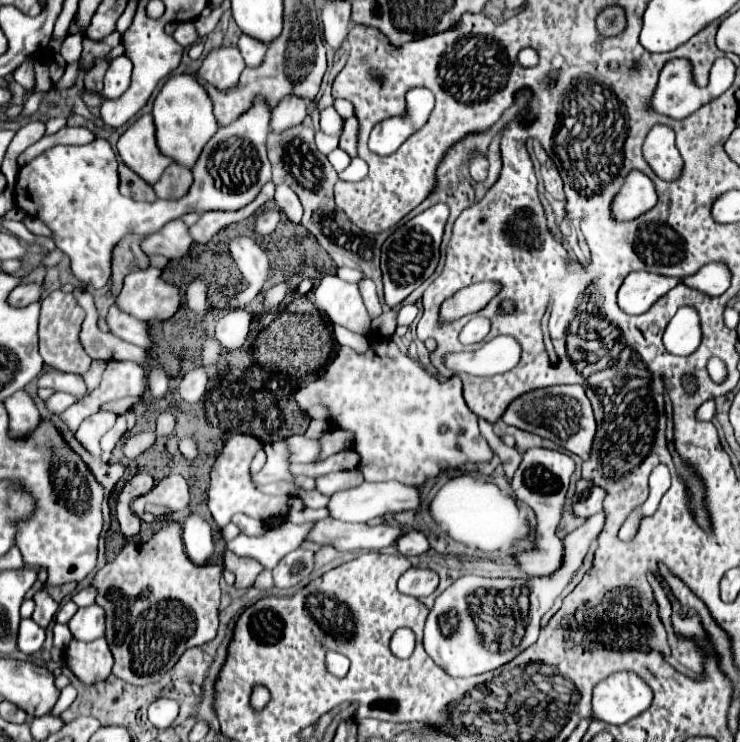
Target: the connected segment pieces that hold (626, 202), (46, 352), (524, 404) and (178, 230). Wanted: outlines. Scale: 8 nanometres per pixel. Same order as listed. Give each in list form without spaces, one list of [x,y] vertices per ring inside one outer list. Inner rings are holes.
[[[632,170],[612,202],[612,212],[616,220],[630,220],[656,204],[654,183],[644,173]]]
[[[60,300],[60,320],[42,324],[40,334],[40,356],[46,365],[62,370],[84,374],[92,358],[82,350],[78,332],[84,320],[84,310],[76,300]]]
[[[550,386],[532,390],[520,398],[516,398],[510,408],[504,412],[502,420],[510,426],[534,432],[542,438],[548,438],[560,446],[564,446],[568,452],[578,454],[582,460],[588,460],[590,446],[596,432],[596,422],[592,414],[590,400],[582,386]]]
[[[182,220],[168,222],[162,230],[150,234],[142,242],[142,250],[146,256],[160,254],[166,256],[168,260],[182,258],[192,246],[192,238],[188,234],[188,226]]]

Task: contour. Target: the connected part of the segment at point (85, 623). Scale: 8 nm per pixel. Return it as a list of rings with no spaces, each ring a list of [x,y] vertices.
[[[92,604],[86,608],[78,608],[74,618],[70,618],[68,628],[74,640],[88,642],[104,636],[104,612],[100,606]]]

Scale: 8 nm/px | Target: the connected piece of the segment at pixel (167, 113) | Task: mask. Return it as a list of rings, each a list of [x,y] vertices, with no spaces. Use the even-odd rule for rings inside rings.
[[[176,74],[166,80],[162,90],[154,100],[154,124],[156,124],[156,138],[158,148],[162,154],[174,158],[178,164],[192,168],[202,152],[204,144],[214,136],[218,130],[216,118],[212,114],[212,100],[204,86],[196,80],[194,74]]]

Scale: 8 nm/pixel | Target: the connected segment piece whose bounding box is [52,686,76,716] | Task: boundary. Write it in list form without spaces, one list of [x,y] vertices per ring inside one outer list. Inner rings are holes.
[[[66,686],[66,688],[60,692],[60,698],[58,698],[58,702],[54,704],[52,714],[54,714],[54,716],[60,716],[60,714],[74,702],[74,698],[76,698],[76,690],[74,690],[72,686]]]

